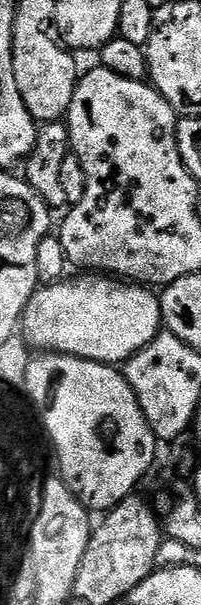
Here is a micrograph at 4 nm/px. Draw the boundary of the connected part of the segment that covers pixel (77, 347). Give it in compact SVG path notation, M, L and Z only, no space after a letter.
M83 273L78 276L80 279L64 278L57 283L48 283L40 286L36 290L34 297L27 303L27 308L23 311L23 318L21 320L21 335L28 339L33 346L39 347L40 352L54 353L56 355L76 355L78 359L92 359L98 363L105 363L108 365L123 365L127 360L132 359L141 348L148 347L160 333L161 324L163 322L163 314L159 308L159 295L154 290L148 289L143 285L136 285L130 281L120 281L115 277L108 277L102 273Z

